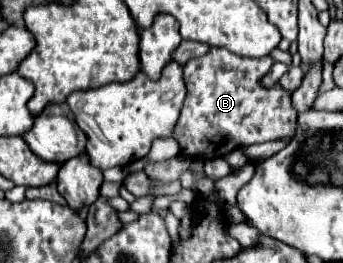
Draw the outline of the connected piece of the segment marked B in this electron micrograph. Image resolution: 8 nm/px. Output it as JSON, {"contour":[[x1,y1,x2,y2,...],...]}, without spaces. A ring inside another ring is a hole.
{"contour":[[210,48,208,54,190,58,184,64,184,82,188,88,184,108,180,112,178,124,174,128,174,138,180,142,180,154,188,158,220,158,232,150,238,150,248,144,258,142,272,142,272,140,290,140,296,130,296,110,290,102,290,92,280,90,276,84,274,88,264,88,260,78,270,70,272,58,262,58,262,62,246,62,246,58,238,58,228,50]]}

